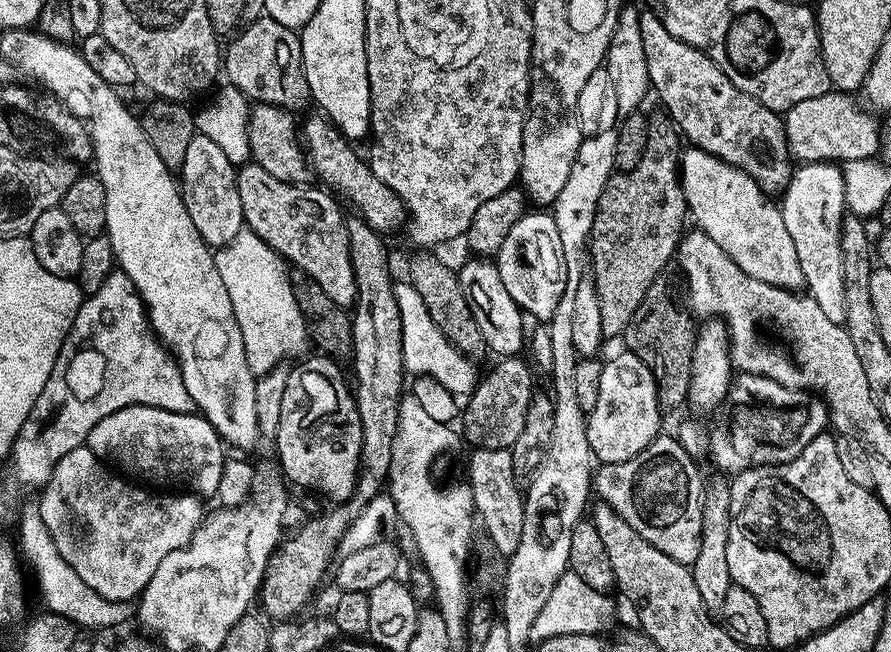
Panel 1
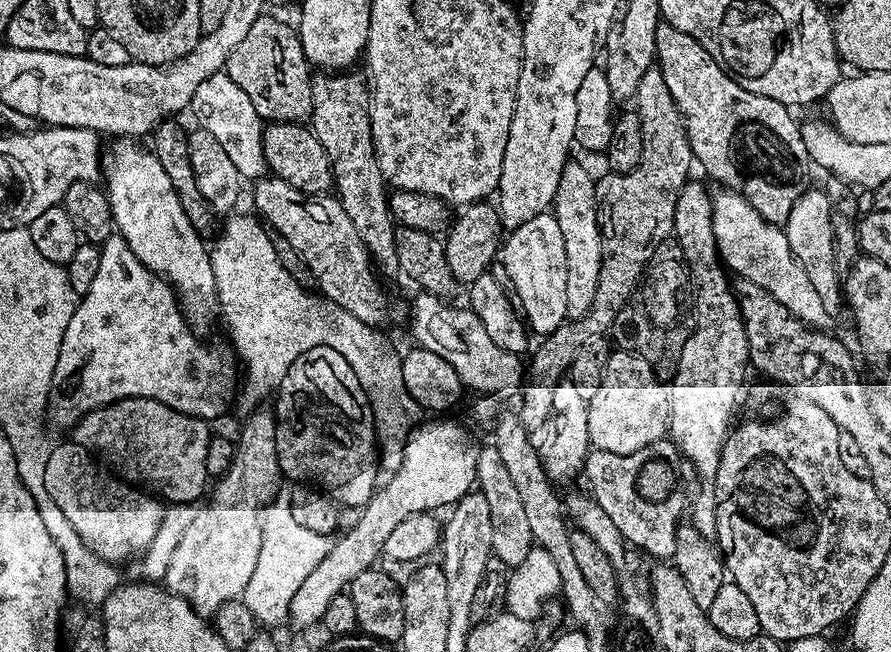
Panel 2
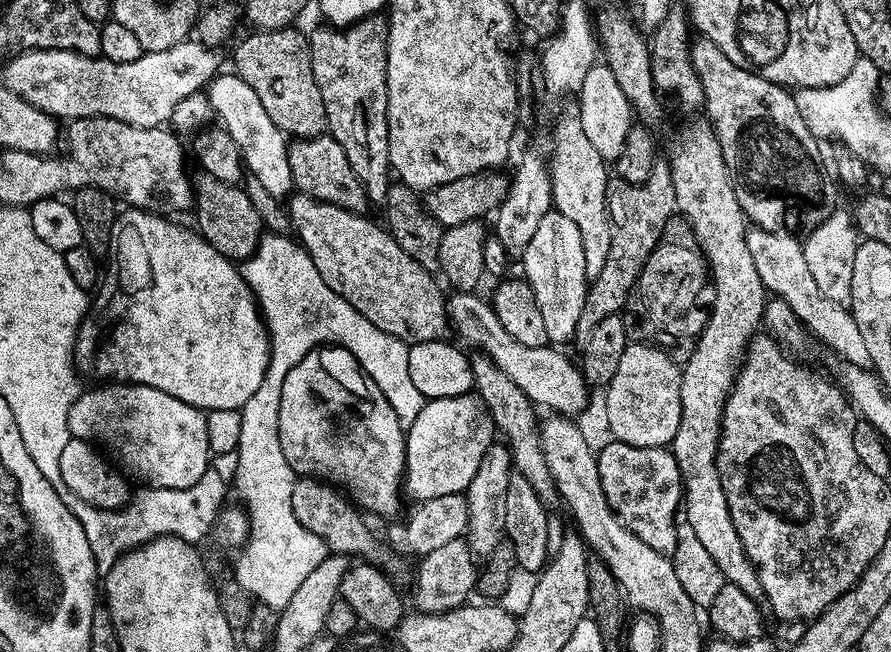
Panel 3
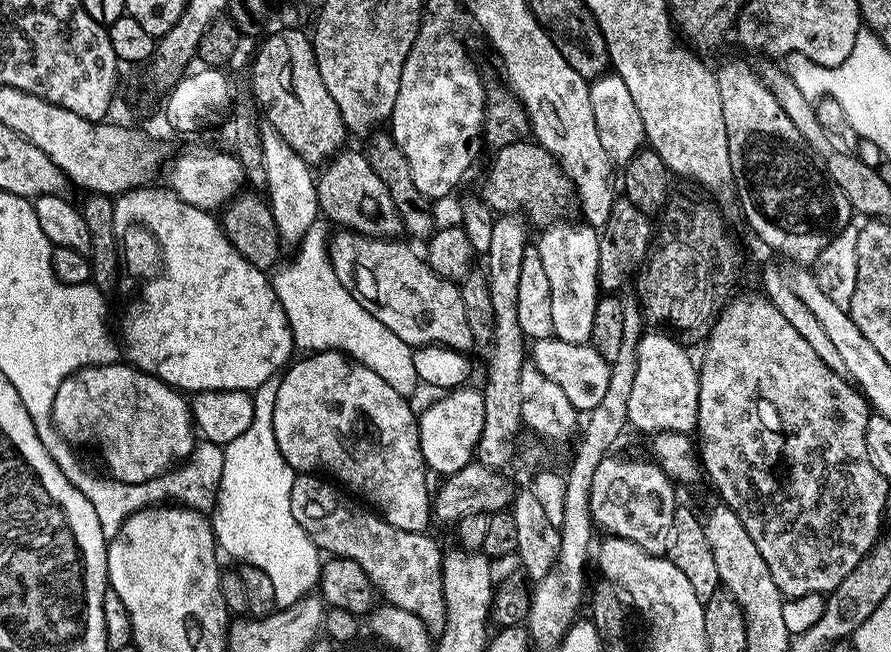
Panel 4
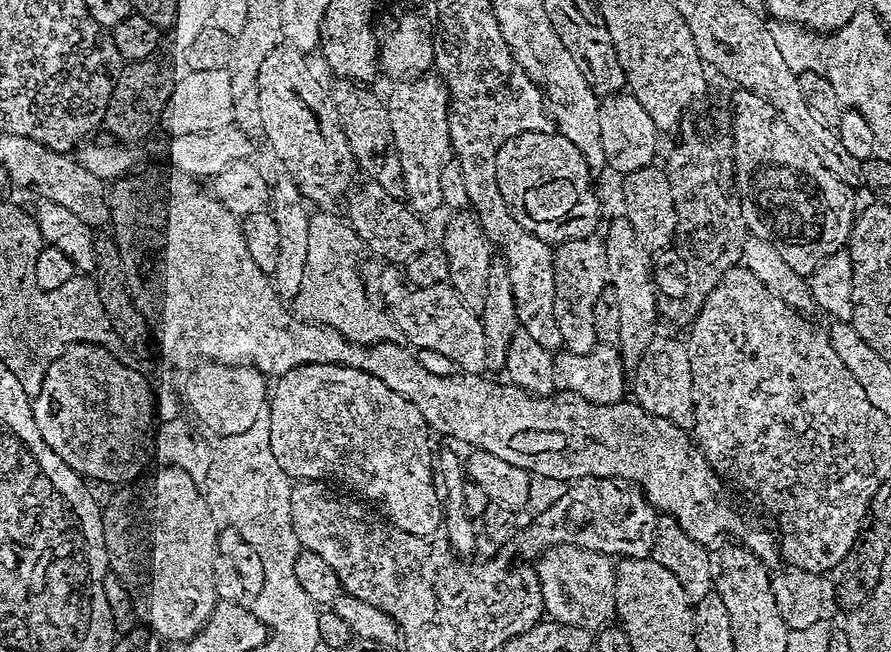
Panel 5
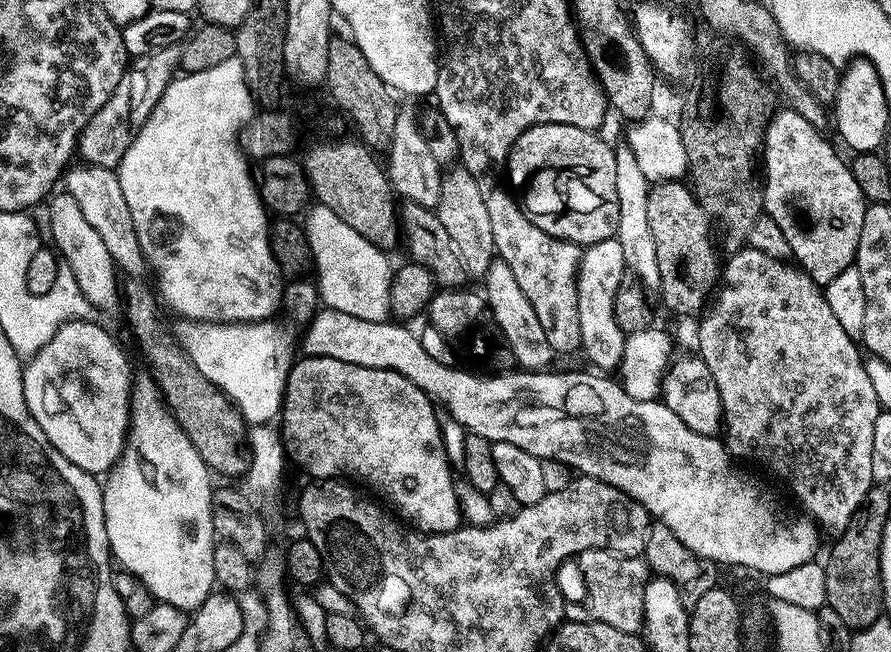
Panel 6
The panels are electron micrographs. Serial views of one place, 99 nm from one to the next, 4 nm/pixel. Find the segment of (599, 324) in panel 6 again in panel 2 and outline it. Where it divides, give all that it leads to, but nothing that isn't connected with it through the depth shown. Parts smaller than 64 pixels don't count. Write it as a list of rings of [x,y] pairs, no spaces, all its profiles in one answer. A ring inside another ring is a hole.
[[[555,215],[535,216],[530,218],[530,222],[513,229],[502,244],[502,263],[508,270],[510,288],[511,286],[513,288],[511,291],[531,331],[541,332],[540,336],[544,338],[558,331],[560,326],[569,319],[570,271],[564,234],[558,226]]]

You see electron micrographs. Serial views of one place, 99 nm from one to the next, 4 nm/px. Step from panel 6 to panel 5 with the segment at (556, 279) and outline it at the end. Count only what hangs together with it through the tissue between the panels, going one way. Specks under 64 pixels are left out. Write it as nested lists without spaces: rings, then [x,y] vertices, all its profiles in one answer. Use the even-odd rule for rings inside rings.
[[[501,207],[499,211],[497,216],[489,218],[488,225],[484,224],[482,229],[491,243],[504,251],[501,253],[510,270],[519,327],[540,346],[549,350],[559,349],[564,339],[556,325],[556,258],[553,245],[518,226],[508,208]]]

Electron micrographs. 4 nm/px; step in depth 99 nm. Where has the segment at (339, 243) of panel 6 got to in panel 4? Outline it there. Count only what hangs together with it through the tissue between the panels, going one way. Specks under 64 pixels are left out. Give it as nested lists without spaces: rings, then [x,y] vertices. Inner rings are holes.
[[[323,223],[310,226],[309,232],[295,249],[296,257],[289,264],[281,263],[280,272],[273,271],[270,276],[272,288],[288,319],[293,345],[299,351],[301,348],[304,354],[325,350],[342,352],[362,366],[374,370],[378,378],[386,378],[386,382],[390,382],[398,394],[411,397],[411,392],[418,387],[413,345],[402,342],[394,330],[386,330],[386,326],[382,326],[382,322],[378,322],[378,318],[367,312],[351,291],[342,286],[328,259],[326,249],[330,231],[329,225]]]

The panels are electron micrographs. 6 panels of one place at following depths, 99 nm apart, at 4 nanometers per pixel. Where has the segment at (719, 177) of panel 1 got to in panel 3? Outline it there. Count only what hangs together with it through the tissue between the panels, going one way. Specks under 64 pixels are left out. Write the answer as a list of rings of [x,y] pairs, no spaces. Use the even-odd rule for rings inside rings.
[[[752,230],[748,234],[748,245],[750,246],[750,256],[754,258],[754,266],[758,266],[758,278],[762,278],[765,289],[773,297],[787,302],[790,310],[794,312],[805,329],[808,328],[814,335],[818,336],[822,343],[829,344],[838,355],[842,356],[847,363],[857,364],[859,367],[867,369],[871,365],[872,359],[866,350],[866,342],[862,338],[862,333],[858,331],[858,322],[854,322],[851,311],[845,305],[836,304],[828,300],[818,290],[818,285],[814,282],[814,277],[810,268],[806,266],[804,249],[801,241],[795,235],[787,231],[766,232],[763,230]]]

